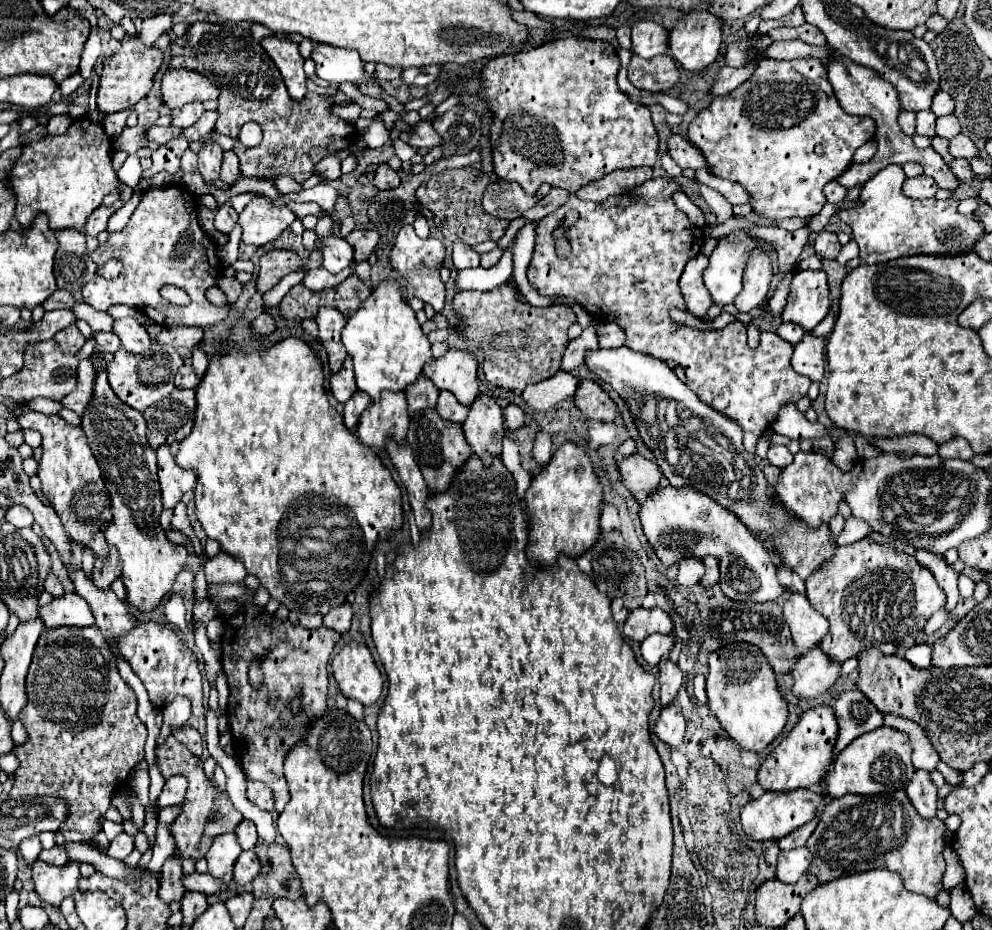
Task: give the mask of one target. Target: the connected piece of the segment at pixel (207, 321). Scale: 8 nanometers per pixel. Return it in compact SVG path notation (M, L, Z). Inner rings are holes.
M167 185L167 189L143 191L143 197L133 211L127 227L109 233L107 243L103 247L99 245L91 253L91 259L97 265L107 263L109 259L119 259L123 263L123 269L115 279L107 281L101 277L93 277L93 281L83 287L83 301L97 311L107 311L111 305L121 303L141 309L161 327L211 327L215 323L221 323L229 315L227 307L213 307L213 303L205 299L205 291L217 283L217 245L201 229L197 221L195 197L185 187ZM163 285L175 285L185 289L191 303L179 307L165 301L159 293Z

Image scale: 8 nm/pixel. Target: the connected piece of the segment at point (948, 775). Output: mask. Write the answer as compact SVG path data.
M939 761L939 763L937 763L937 771L945 777L945 781L947 781L949 785L959 785L959 783L961 783L961 773L957 773L957 771L949 769L949 765L945 765L943 761Z

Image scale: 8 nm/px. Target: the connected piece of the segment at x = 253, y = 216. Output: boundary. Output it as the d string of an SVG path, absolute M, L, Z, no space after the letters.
M255 197L241 213L241 241L247 245L263 247L269 241L277 239L285 227L289 227L297 215L287 207L273 207L267 197Z

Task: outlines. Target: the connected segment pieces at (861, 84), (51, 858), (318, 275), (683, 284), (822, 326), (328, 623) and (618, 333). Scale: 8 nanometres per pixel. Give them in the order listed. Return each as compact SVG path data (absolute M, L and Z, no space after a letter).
M833 53L829 57L829 61L825 63L825 69L827 69L827 77L829 77L829 83L833 85L835 89L835 95L839 99L839 105L845 109L845 113L849 115L865 115L865 117L871 117L875 123L877 123L877 133L875 133L875 139L877 139L877 153L873 155L871 161L867 163L861 163L861 165L851 165L845 173L841 173L841 177L837 177L837 183L845 185L847 189L853 189L853 187L859 187L863 185L867 179L871 179L877 171L881 171L885 165L889 163L897 163L897 165L903 165L907 161L917 161L923 165L925 169L925 175L933 177L937 181L937 185L941 189L947 189L951 193L955 193L959 187L961 187L961 181L953 175L953 171L943 163L941 155L929 147L929 149L917 149L913 145L913 139L909 135L905 135L899 125L897 125L897 115L901 111L901 103L899 103L899 93L897 89L885 81L883 77L879 77L873 69L867 69L867 67L861 67L857 63L853 63L851 59L839 55L839 53Z
M60 831L55 833L56 836L56 845L53 849L49 849L49 851L41 851L41 855L39 855L39 859L41 861L45 861L45 863L50 863L51 865L56 865L57 867L63 867L63 865L67 865L69 859L69 853L65 851L63 848L63 844L66 842L63 834Z
M319 267L319 269L311 269L311 271L307 271L305 277L303 277L303 283L305 283L307 289L311 289L311 291L319 291L319 289L323 289L323 287L339 285L339 283L345 281L349 275L353 275L351 267L343 269L343 271L337 273L337 275L331 275L329 271L325 271L325 269Z
M697 255L693 257L687 265L685 265L685 271L679 279L679 287L681 287L681 293L683 293L683 299L689 307L689 311L697 317L705 317L707 309L713 305L713 301L709 301L709 295L705 293L705 285L703 285L703 271L705 267L709 265L709 259L705 255Z
M829 313L829 317L825 317L825 321L821 321L815 329L811 329L809 333L813 335L813 337L825 337L825 335L829 335L831 333L831 329L833 329L833 313Z
M345 603L345 605L337 607L337 609L331 609L331 611L325 615L323 625L325 625L327 629L333 629L333 631L341 633L341 635L347 635L349 627L351 627L351 617L353 617L353 609L351 609L351 605Z
M599 323L597 325L597 337L601 349L613 349L621 347L625 341L625 331L617 323Z

